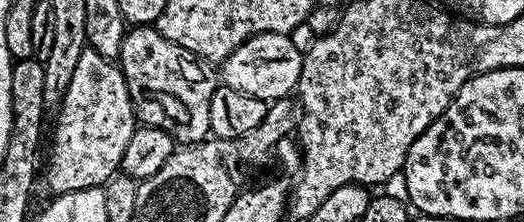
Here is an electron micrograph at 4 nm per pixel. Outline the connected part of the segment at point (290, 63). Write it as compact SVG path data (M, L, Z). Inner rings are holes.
M261 32L239 45L226 60L220 61L219 76L231 90L243 90L266 102L281 100L292 93L301 77L302 49L293 45L294 37L284 32Z

